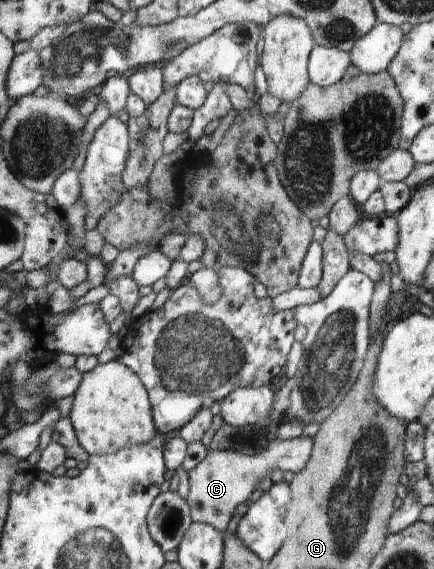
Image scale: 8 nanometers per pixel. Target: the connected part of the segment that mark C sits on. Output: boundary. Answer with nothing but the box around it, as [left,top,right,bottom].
[186,436,313,532]

